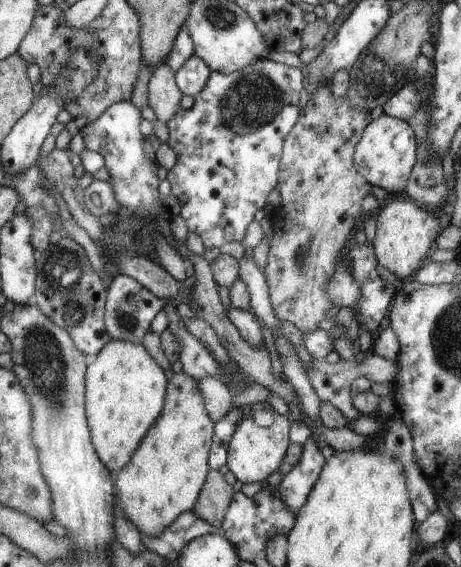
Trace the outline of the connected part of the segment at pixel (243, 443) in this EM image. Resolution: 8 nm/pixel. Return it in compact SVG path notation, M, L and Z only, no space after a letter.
M259 404L258 407L271 414L273 423L267 425L267 427L257 425L252 417L253 407L249 405L241 406L243 417L230 437L229 449L226 453L228 470L241 483L255 483L255 481L261 482L266 479L270 473L278 469L278 465L282 463L282 457L285 456L286 449L290 445L287 437L291 422L289 416L279 415L269 404Z

